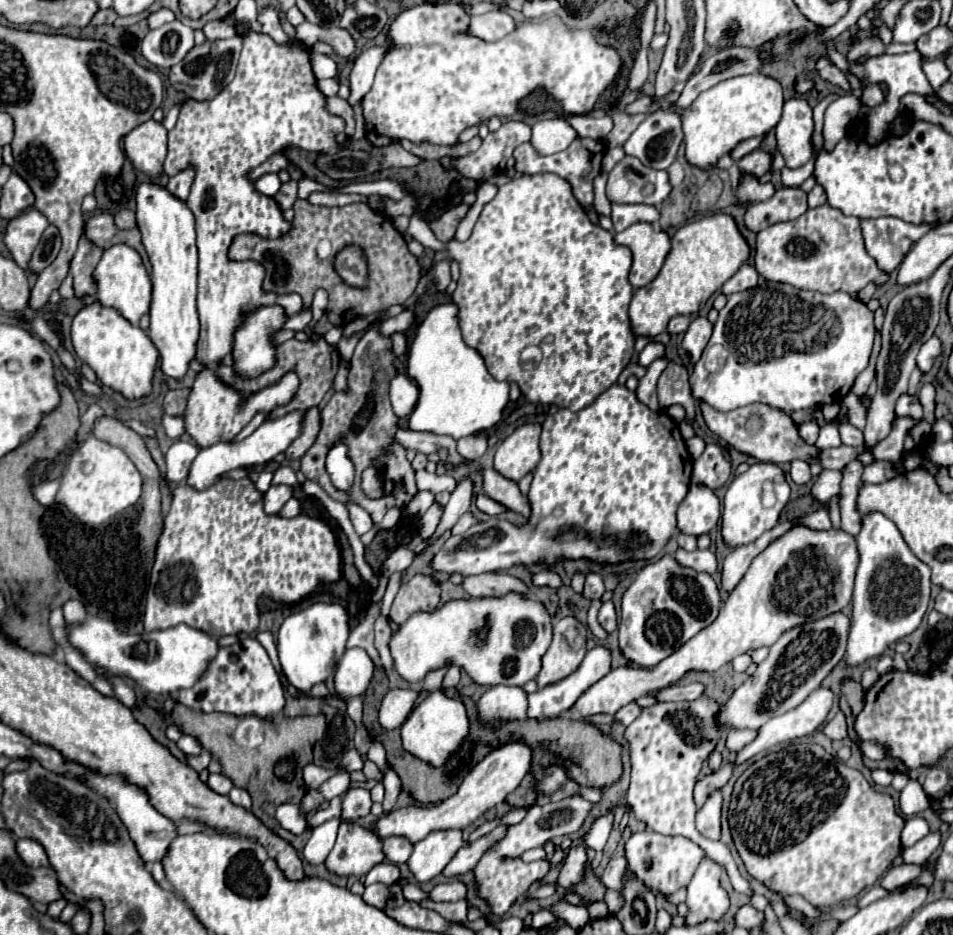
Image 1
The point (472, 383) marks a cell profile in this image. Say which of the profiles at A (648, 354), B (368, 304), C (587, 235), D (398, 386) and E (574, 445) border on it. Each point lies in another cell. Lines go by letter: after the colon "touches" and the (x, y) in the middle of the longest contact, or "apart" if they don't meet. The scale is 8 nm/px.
A: apart
B: apart
C: touches (473, 347)
D: touches (418, 391)
E: apart

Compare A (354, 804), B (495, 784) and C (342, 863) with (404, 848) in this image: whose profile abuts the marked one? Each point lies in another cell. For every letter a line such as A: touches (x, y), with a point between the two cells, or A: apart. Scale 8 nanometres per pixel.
A: apart
B: touches (400, 835)
C: touches (383, 850)

